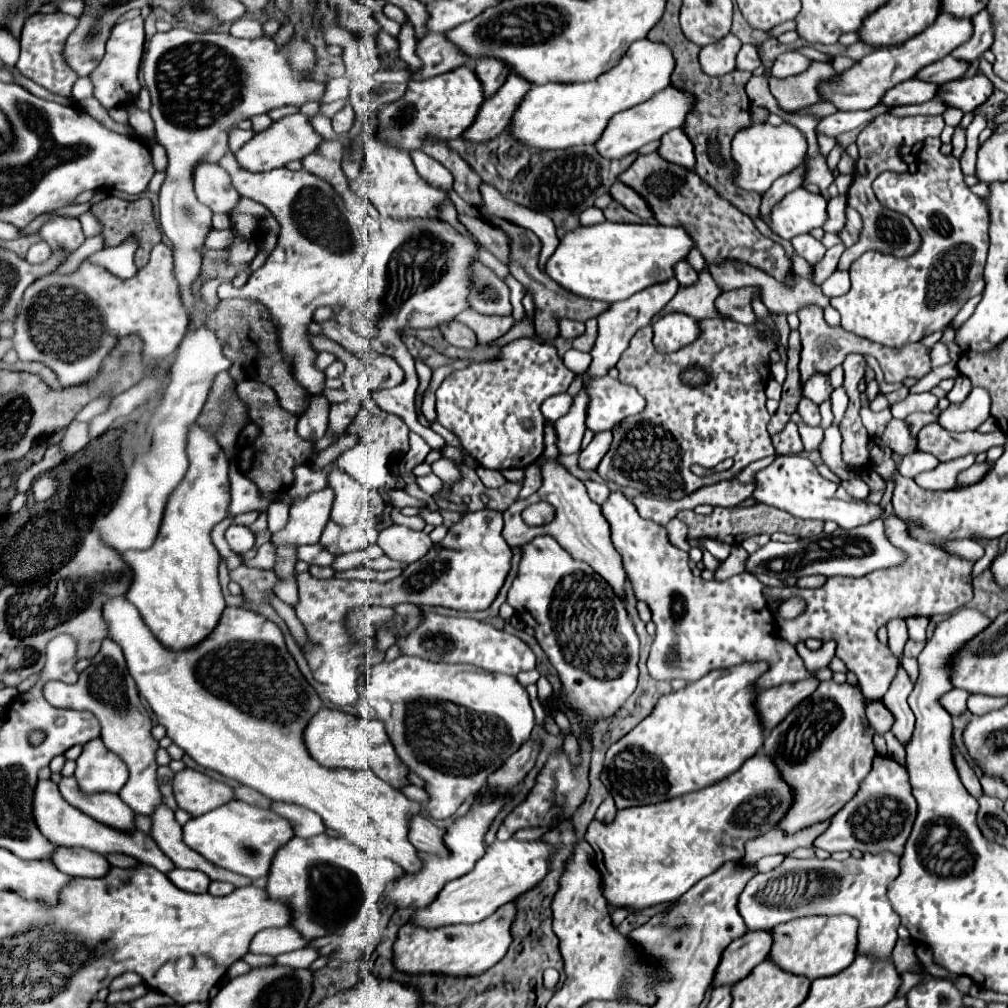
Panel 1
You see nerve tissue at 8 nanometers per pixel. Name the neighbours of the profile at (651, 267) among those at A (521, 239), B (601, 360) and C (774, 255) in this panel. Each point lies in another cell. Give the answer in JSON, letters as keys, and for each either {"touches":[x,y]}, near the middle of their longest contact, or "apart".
{"A":{"touches":[573,292]},"B":{"touches":[644,289]},"C":{"touches":[680,226]}}

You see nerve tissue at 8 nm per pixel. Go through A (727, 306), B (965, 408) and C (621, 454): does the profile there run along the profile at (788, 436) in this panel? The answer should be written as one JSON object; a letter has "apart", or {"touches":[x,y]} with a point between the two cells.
{"A":"apart","B":"apart","C":{"touches":[772,445]}}

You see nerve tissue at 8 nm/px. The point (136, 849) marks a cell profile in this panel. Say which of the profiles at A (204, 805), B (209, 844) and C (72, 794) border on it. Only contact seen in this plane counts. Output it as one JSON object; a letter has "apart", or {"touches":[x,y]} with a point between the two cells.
{"A":"apart","B":"apart","C":{"touches":[90,815]}}

